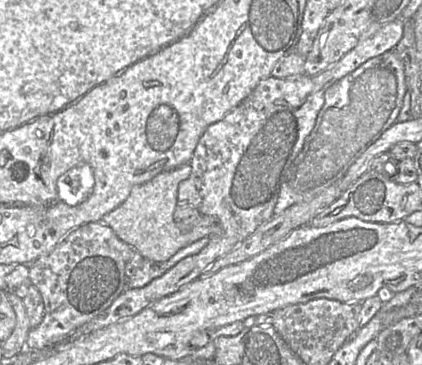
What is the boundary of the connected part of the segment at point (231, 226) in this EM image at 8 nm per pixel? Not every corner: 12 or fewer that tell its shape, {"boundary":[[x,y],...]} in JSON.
{"boundary":[[402,17],[317,75],[269,76],[209,125],[178,203],[199,253],[127,288],[69,339],[198,279],[274,216],[325,91],[394,49]]}

